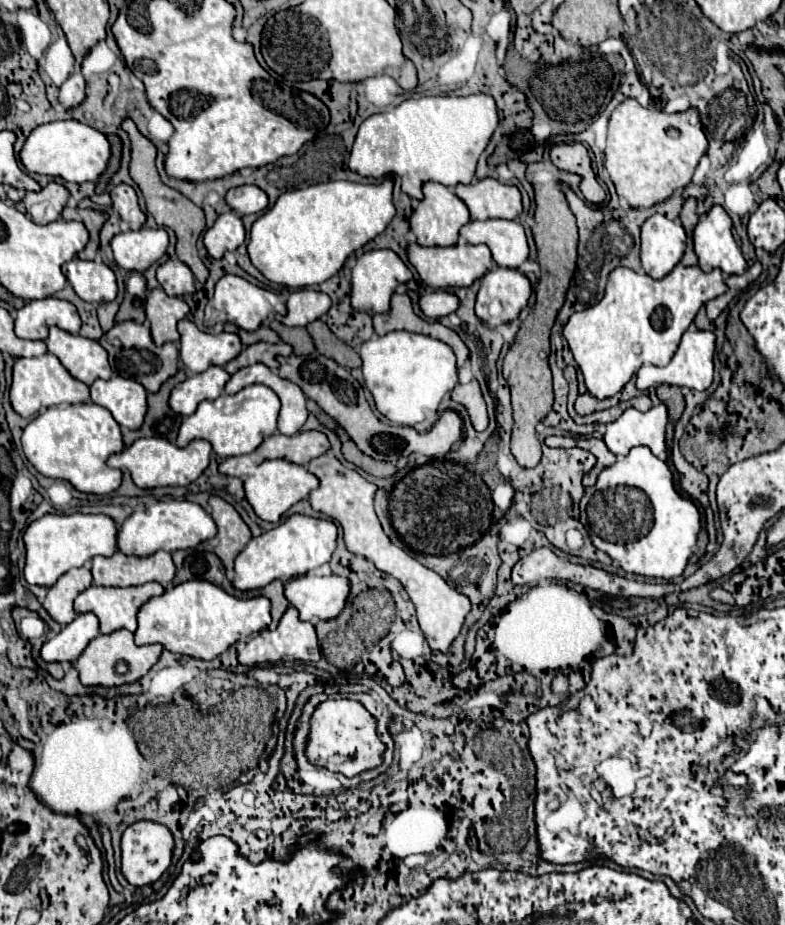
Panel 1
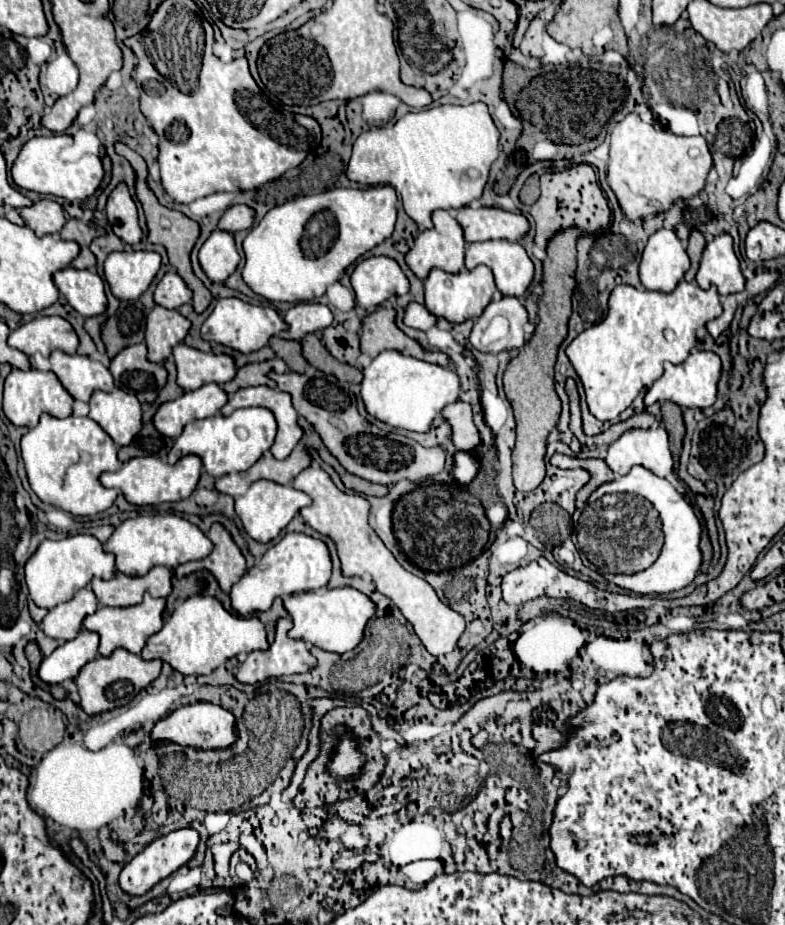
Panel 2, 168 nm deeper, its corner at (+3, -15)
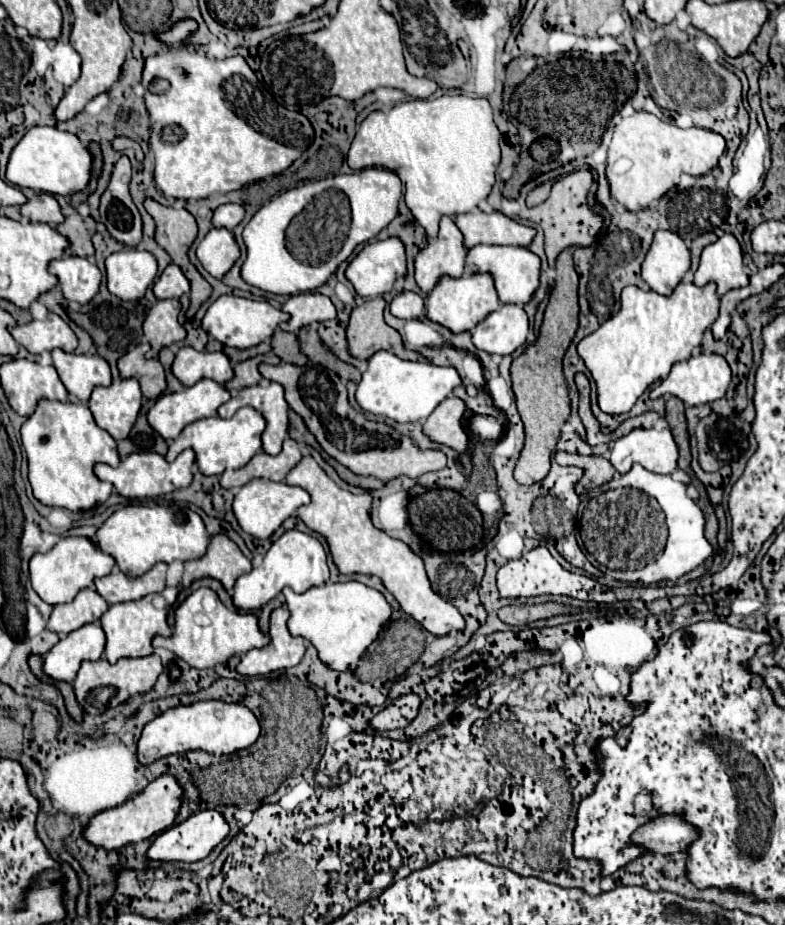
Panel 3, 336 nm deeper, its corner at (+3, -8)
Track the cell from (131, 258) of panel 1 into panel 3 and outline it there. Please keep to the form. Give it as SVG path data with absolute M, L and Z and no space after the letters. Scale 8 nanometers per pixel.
M122 249L106 257L108 289L112 295L132 301L140 299L148 285L154 281L158 263L150 251Z

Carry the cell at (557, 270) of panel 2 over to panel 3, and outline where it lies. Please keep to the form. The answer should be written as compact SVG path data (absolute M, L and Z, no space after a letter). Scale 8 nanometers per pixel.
M564 249L556 257L556 283L550 291L550 299L544 311L544 323L536 343L528 345L520 357L512 361L512 389L516 395L518 413L524 423L526 441L520 453L520 459L514 469L514 479L520 485L532 485L542 481L550 471L550 455L556 447L560 427L570 415L570 399L566 381L562 375L562 357L576 333L578 327L578 275L572 263L574 249Z

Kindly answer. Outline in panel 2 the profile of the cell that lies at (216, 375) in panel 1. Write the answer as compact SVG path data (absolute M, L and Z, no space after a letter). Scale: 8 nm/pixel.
M204 384L180 398L164 402L154 414L156 430L166 438L178 438L182 428L196 418L210 418L228 402L226 392L218 384Z

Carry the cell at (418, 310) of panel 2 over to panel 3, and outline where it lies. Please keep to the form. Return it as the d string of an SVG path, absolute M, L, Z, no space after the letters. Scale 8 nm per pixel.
M410 291L400 293L390 303L390 311L394 317L400 317L400 319L420 319L424 315L424 299Z

